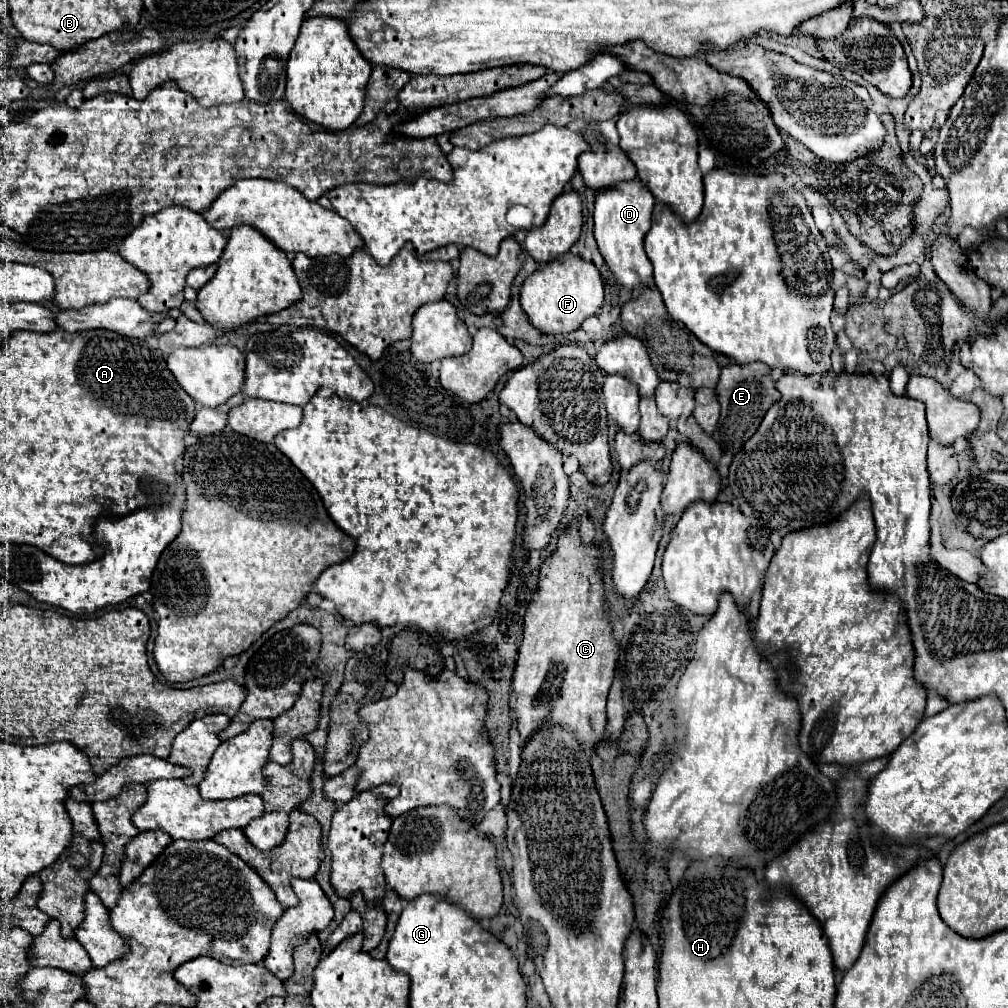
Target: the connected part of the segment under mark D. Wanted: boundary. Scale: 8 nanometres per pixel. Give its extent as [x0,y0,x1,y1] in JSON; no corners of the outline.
[593,179,653,289]

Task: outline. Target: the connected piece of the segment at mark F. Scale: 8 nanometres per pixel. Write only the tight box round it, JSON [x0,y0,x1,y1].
[521,253,603,335]

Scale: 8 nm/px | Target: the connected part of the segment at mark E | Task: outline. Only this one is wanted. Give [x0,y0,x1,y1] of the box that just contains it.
[711,363,779,455]

